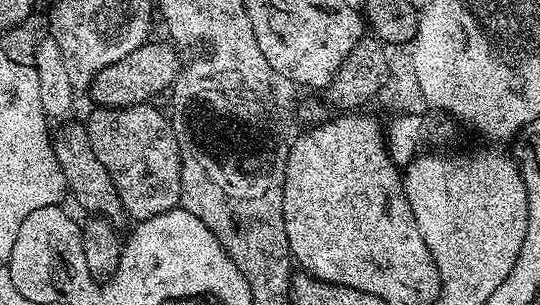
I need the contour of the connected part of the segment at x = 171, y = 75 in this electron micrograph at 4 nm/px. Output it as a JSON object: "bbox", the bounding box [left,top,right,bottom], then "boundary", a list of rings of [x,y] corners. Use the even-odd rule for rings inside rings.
{"bbox":[88,41,180,107],"boundary":[[[148,41],[140,49],[128,53],[128,57],[116,61],[116,65],[108,65],[108,69],[96,73],[88,94],[95,99],[98,107],[135,107],[141,103],[150,103],[155,95],[173,88],[180,74],[178,55],[168,44],[154,42]]]}

